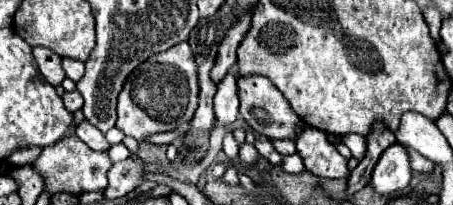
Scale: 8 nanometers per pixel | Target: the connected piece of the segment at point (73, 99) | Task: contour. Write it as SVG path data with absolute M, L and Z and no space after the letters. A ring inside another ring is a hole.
M74 90L74 92L64 92L64 96L62 96L62 100L64 100L64 106L70 110L70 112L76 112L78 108L82 108L82 94L78 92L78 90Z

